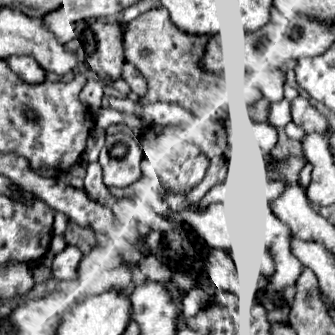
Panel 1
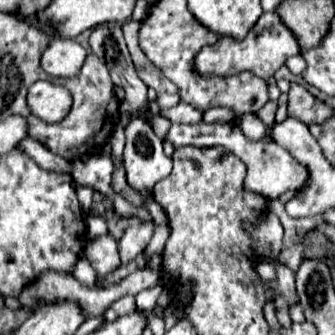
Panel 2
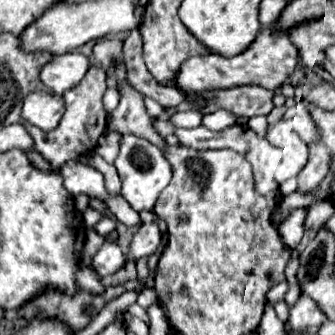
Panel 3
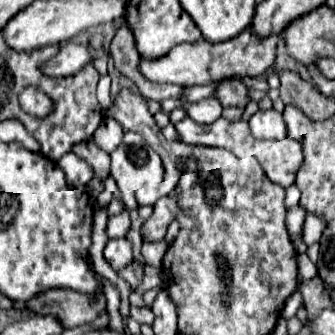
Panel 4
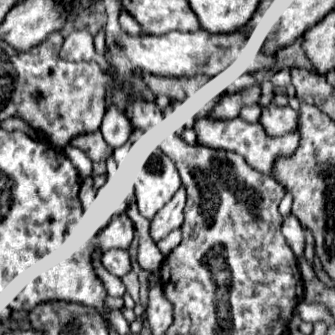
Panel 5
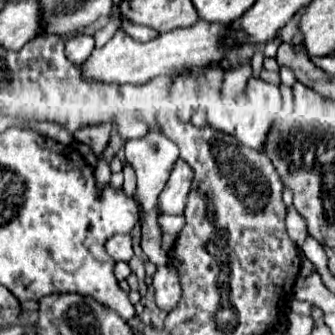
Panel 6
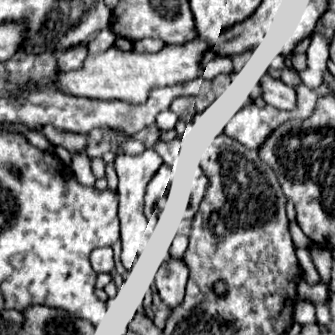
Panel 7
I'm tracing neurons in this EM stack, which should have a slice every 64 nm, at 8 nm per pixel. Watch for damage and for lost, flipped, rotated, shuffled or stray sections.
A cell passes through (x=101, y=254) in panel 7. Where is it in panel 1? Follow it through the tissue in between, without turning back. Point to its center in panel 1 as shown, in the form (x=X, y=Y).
(x=65, y=265)

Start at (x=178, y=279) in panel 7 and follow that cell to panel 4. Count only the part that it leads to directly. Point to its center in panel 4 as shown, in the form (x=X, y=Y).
(x=165, y=328)

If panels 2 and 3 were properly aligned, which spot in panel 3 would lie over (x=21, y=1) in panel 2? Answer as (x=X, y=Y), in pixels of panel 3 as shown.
(x=16, y=16)

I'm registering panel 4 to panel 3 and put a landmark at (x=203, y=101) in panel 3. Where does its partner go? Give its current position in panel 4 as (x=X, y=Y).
(x=192, y=93)

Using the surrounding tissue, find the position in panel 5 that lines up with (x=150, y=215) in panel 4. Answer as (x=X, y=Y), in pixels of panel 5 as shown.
(x=150, y=226)

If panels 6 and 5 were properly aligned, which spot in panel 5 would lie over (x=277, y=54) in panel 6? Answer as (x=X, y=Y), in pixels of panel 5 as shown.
(x=289, y=71)

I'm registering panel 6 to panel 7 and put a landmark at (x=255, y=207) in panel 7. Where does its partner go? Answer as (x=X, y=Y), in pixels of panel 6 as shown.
(x=253, y=201)

